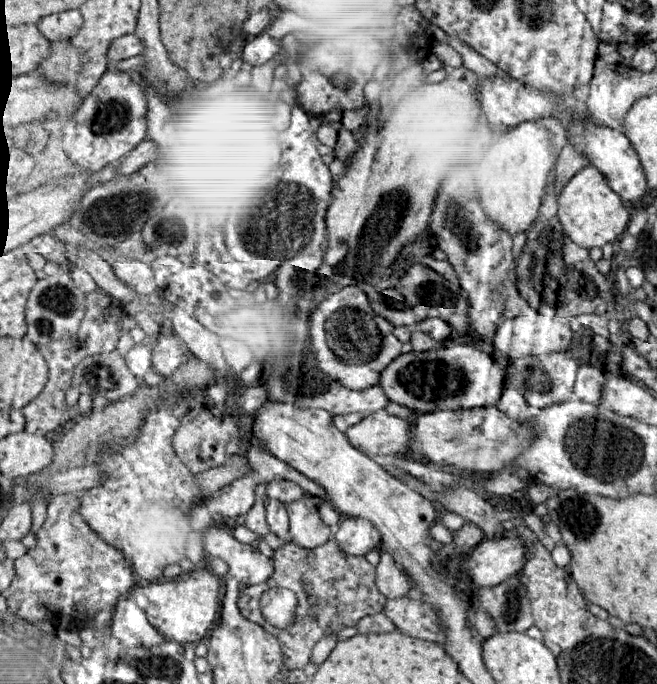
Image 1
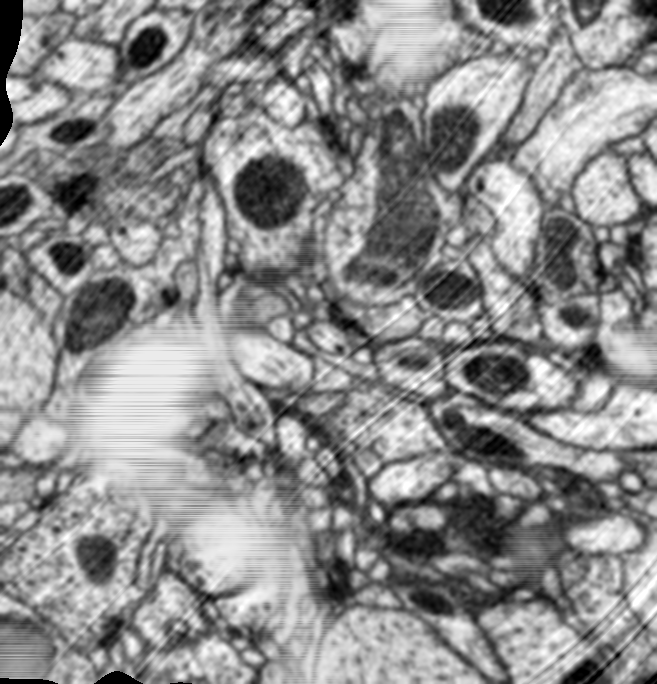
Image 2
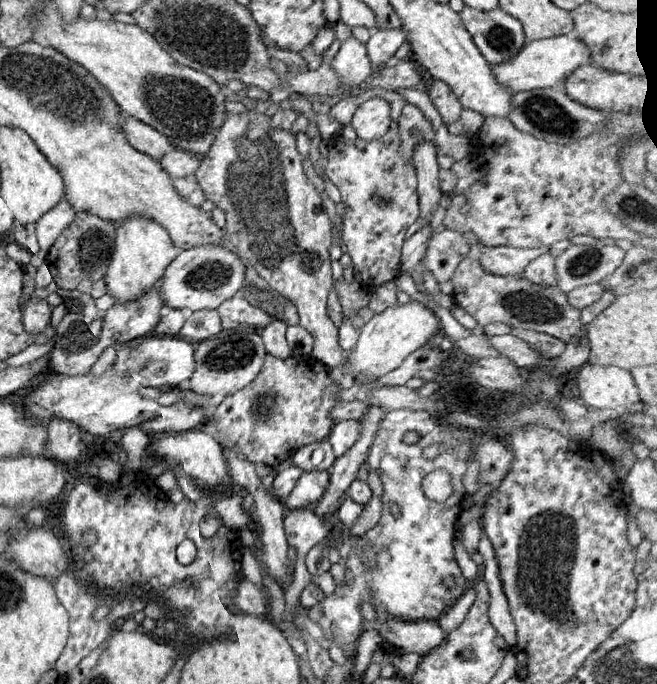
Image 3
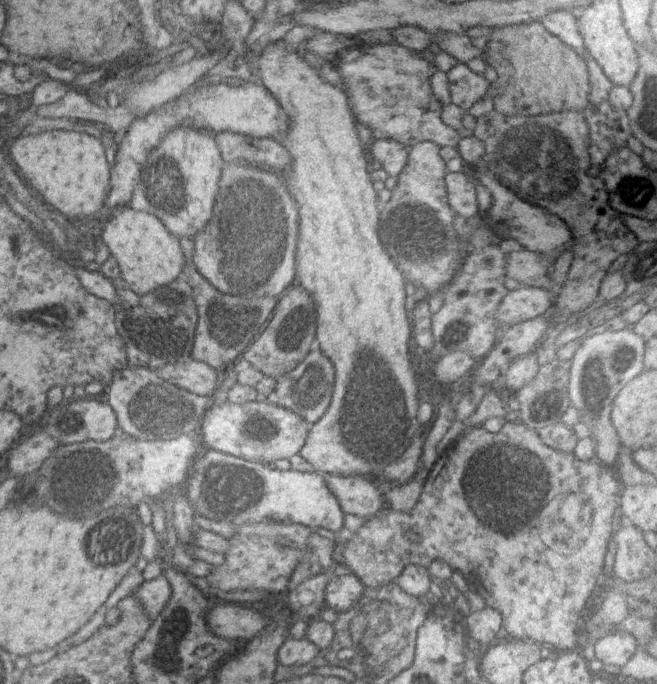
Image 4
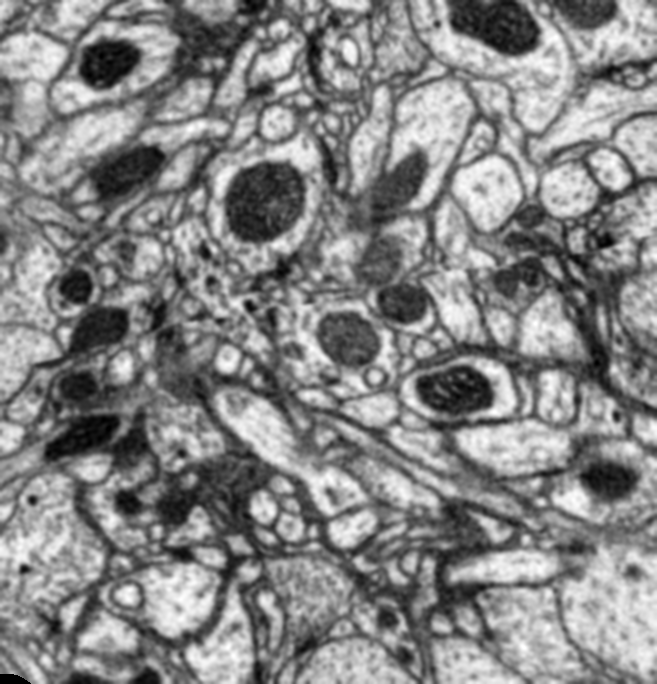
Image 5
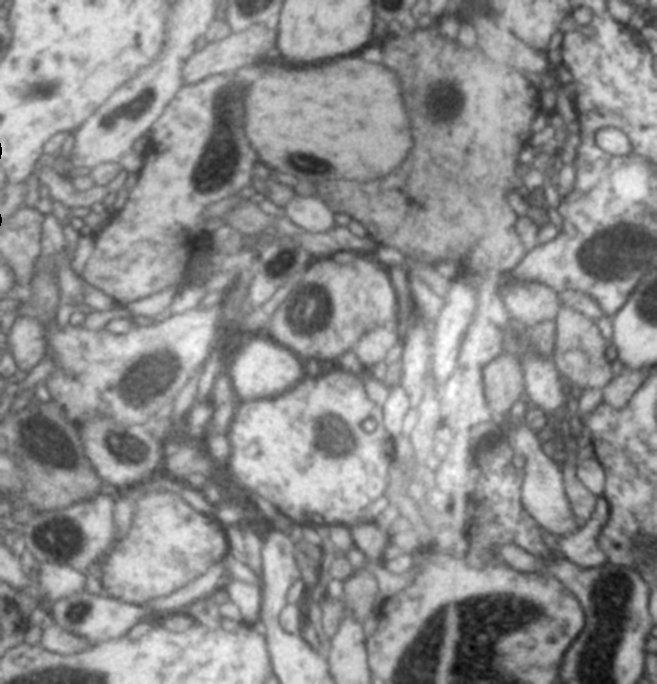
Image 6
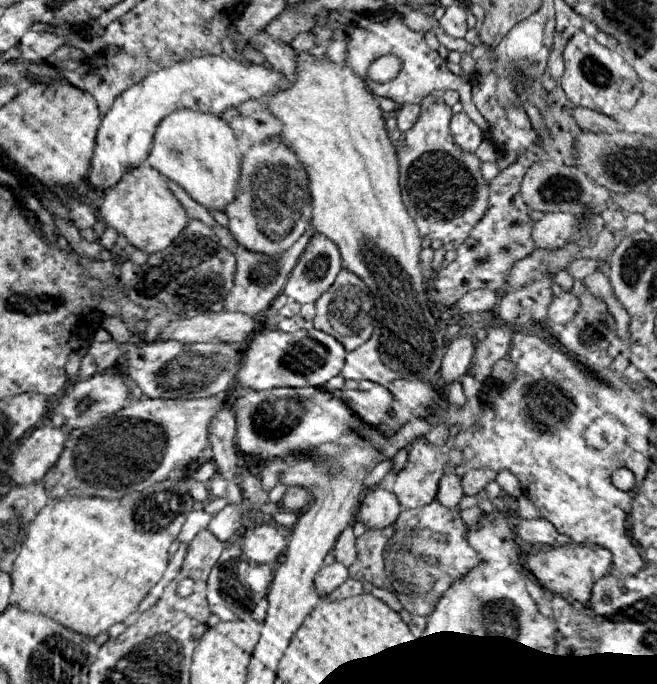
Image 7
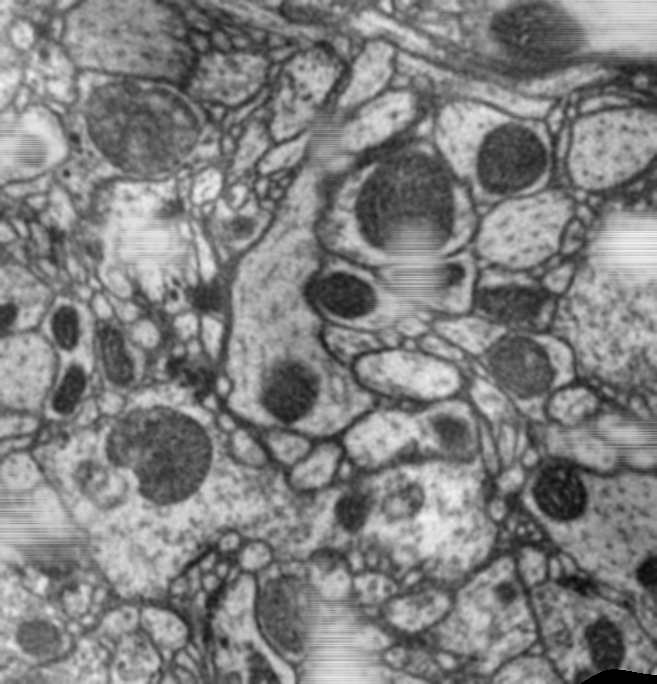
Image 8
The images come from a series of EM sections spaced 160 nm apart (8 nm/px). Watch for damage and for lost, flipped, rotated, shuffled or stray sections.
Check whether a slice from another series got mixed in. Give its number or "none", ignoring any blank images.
6

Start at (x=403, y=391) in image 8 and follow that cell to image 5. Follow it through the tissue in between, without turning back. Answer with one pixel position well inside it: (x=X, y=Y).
(x=465, y=390)

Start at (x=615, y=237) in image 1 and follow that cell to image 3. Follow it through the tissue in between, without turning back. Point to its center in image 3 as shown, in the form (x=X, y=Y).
(x=28, y=187)

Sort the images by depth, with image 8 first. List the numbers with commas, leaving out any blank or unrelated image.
8, 4, 7, 1, 5, 2, 3

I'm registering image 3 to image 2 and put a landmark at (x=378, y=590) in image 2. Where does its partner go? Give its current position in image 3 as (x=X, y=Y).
(x=237, y=599)

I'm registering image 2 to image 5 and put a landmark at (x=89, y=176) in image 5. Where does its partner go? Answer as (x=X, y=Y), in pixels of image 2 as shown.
(x=103, y=163)

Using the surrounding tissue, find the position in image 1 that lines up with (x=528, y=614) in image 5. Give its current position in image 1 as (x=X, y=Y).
(x=555, y=588)

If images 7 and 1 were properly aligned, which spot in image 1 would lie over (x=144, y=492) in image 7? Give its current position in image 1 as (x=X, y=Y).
(x=581, y=492)

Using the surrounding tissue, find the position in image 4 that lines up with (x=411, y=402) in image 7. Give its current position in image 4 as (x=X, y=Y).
(x=370, y=483)

